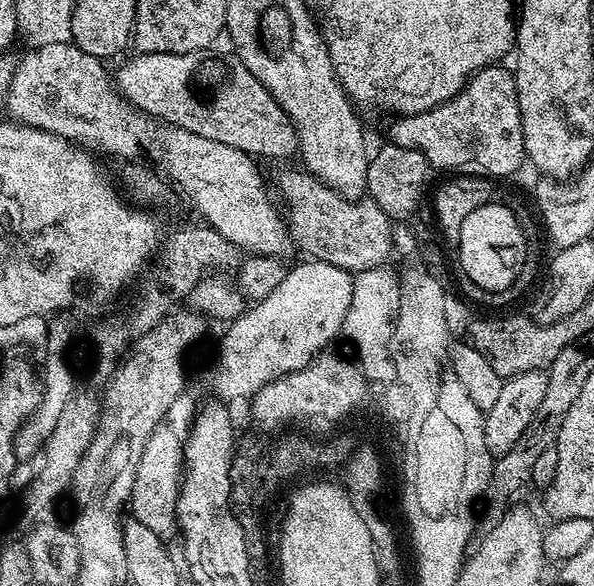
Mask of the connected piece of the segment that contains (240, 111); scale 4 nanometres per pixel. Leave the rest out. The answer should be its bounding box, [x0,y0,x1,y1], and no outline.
[115,52,298,160]

